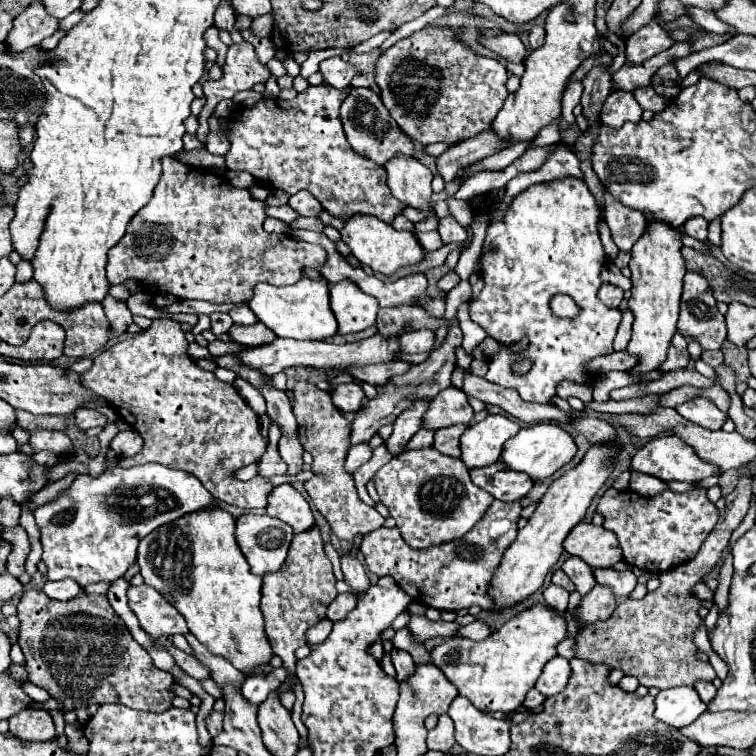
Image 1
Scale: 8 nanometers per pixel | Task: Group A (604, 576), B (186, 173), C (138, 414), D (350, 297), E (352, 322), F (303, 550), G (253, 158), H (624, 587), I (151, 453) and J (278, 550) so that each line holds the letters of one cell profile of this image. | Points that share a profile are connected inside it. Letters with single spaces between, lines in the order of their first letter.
A H
B
C I
D E
F
G
J

